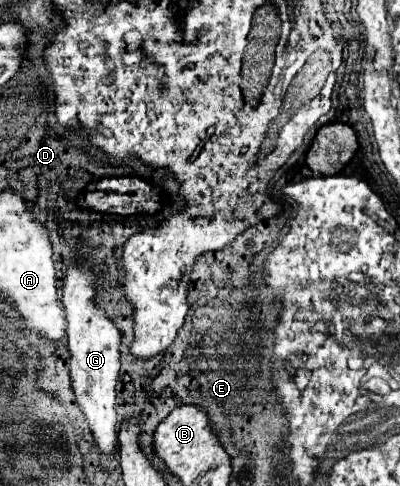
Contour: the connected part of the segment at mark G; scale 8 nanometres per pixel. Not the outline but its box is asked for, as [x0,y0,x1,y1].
[63,264,121,460]

